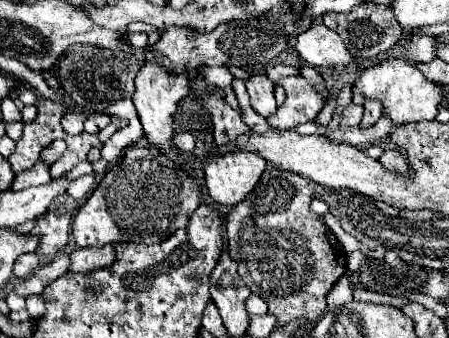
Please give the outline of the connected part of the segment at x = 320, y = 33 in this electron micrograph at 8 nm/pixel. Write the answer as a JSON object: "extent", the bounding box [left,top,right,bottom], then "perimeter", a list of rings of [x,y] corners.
{"extent":[297,24,353,67],"perimeter":[[[313,24],[313,28],[297,36],[297,52],[303,60],[319,67],[343,66],[353,60],[339,34],[323,24]]]}

